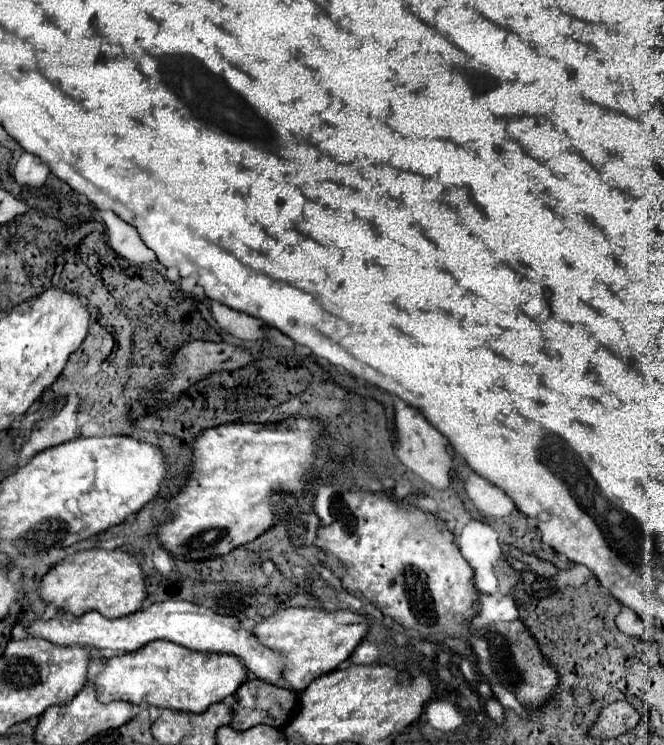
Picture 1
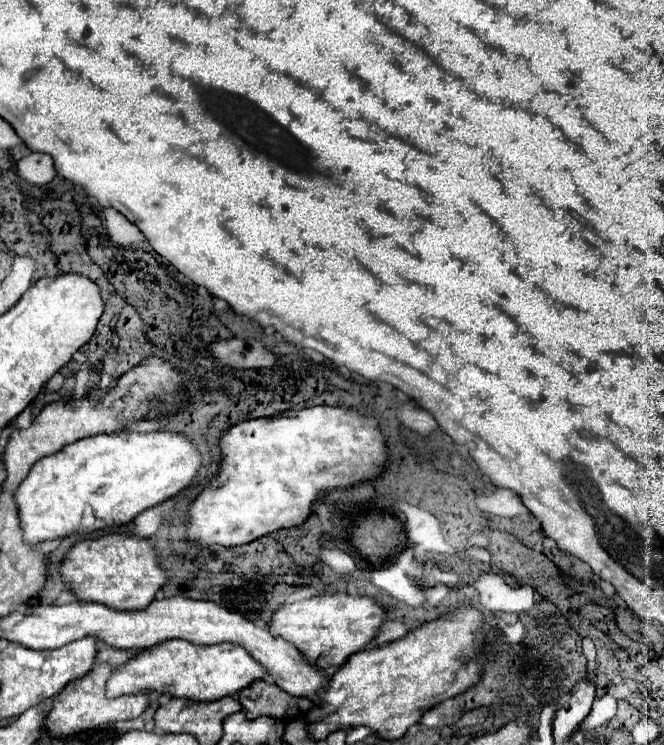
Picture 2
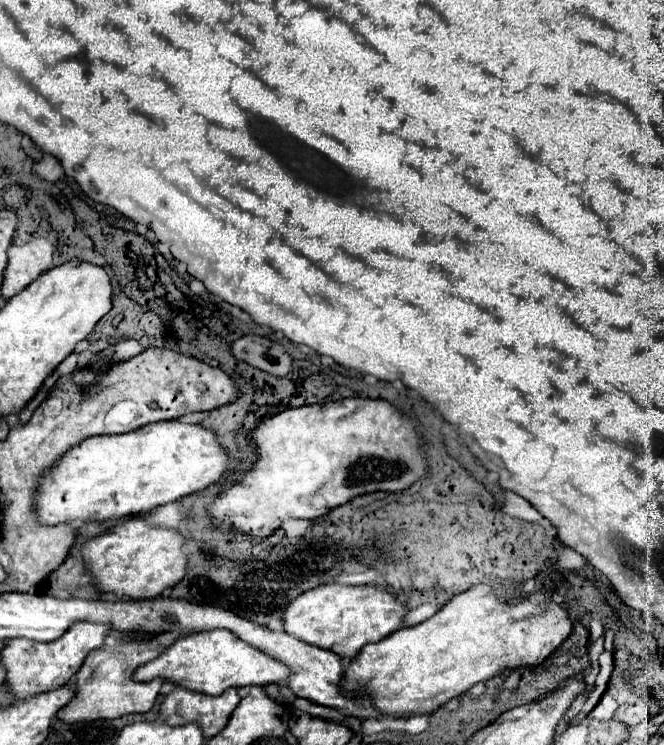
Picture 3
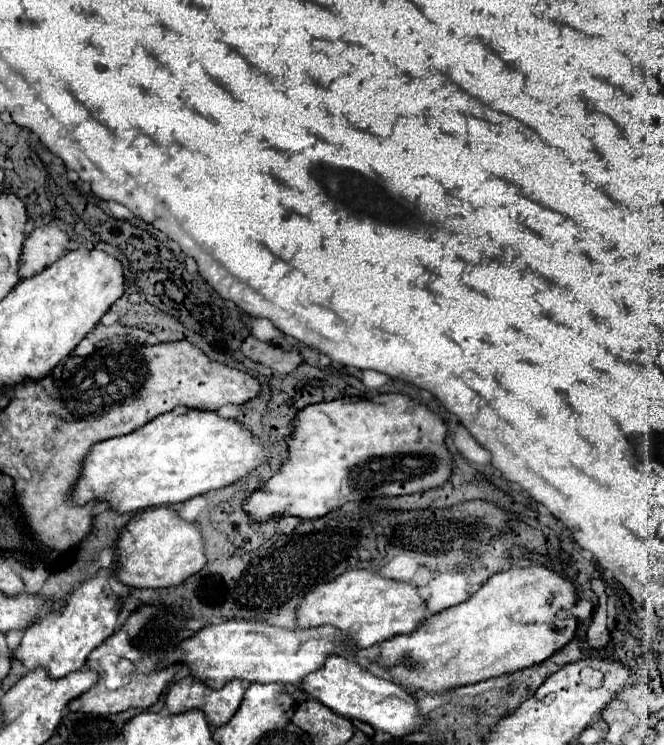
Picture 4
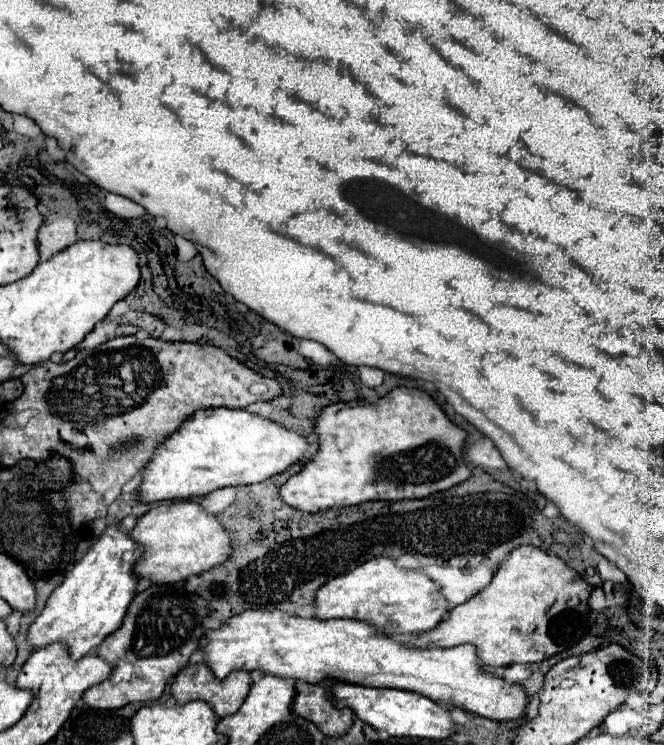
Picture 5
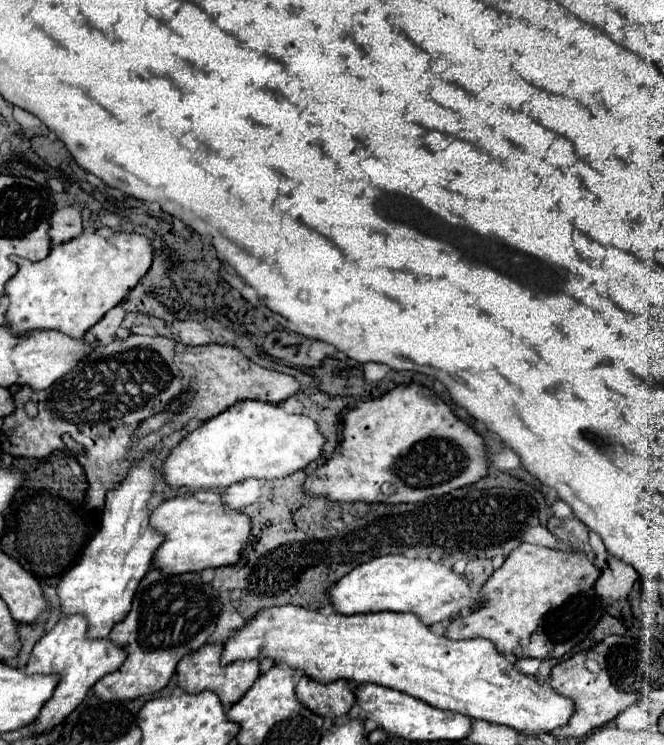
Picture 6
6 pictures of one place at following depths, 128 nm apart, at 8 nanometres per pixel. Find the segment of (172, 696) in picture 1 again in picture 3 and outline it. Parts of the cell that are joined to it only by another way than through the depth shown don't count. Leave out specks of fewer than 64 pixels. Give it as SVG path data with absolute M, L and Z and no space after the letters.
M212 630L212 632L178 638L158 658L142 664L134 672L136 682L162 678L162 680L174 682L180 688L188 688L192 692L200 692L208 696L220 696L228 688L286 682L288 676L290 676L290 670L284 664L280 664L278 660L272 660L258 648L252 648L250 644L242 642L228 630Z

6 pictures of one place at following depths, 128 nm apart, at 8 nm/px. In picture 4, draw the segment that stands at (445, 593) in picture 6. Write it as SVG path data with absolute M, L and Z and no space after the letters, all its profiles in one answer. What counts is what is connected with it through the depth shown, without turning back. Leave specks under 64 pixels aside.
M350 570L332 582L316 586L304 596L300 608L296 608L296 626L316 628L330 624L348 636L350 646L370 648L396 634L410 634L426 614L426 604L418 596L416 586L380 578L370 570Z

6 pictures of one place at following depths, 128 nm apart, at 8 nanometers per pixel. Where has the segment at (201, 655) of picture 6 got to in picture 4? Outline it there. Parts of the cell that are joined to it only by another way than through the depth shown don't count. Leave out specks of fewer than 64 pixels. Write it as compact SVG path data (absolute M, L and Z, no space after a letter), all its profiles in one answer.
M192 676L182 678L166 692L166 710L170 714L182 714L188 710L204 712L210 728L226 724L244 696L244 684L240 680L228 682L222 690L210 690Z

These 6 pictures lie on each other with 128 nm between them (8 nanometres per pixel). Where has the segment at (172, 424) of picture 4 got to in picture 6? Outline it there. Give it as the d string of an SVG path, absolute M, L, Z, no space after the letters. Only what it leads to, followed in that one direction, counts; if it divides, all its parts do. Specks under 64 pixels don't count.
M244 400L188 432L164 460L164 482L178 490L224 490L246 478L286 478L306 468L322 452L324 436L308 416L292 416L258 400Z

